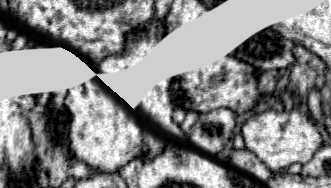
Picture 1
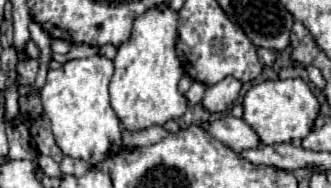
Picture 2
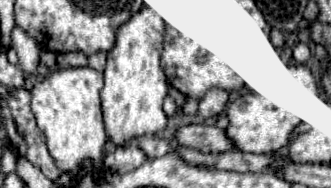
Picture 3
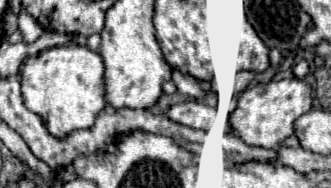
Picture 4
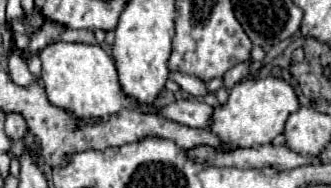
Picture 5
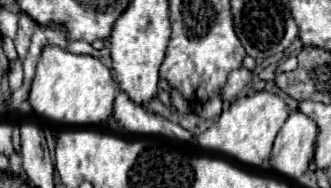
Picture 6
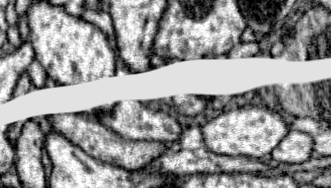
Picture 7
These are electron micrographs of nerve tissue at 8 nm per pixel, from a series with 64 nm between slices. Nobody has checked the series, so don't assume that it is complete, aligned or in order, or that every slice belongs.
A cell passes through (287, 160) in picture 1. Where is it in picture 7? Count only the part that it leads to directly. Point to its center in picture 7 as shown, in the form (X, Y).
(250, 134)

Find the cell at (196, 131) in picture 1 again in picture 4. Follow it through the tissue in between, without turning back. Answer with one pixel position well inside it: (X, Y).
(239, 83)

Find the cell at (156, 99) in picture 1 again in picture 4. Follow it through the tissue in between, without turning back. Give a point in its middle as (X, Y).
(132, 52)

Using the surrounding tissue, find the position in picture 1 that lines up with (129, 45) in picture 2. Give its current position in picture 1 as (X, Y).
(114, 52)

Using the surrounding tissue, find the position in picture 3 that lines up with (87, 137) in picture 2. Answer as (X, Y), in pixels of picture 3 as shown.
(75, 156)

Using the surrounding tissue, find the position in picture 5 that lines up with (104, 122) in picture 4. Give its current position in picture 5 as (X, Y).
(121, 125)

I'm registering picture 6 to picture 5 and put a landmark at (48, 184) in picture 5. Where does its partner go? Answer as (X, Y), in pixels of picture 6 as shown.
(54, 168)

